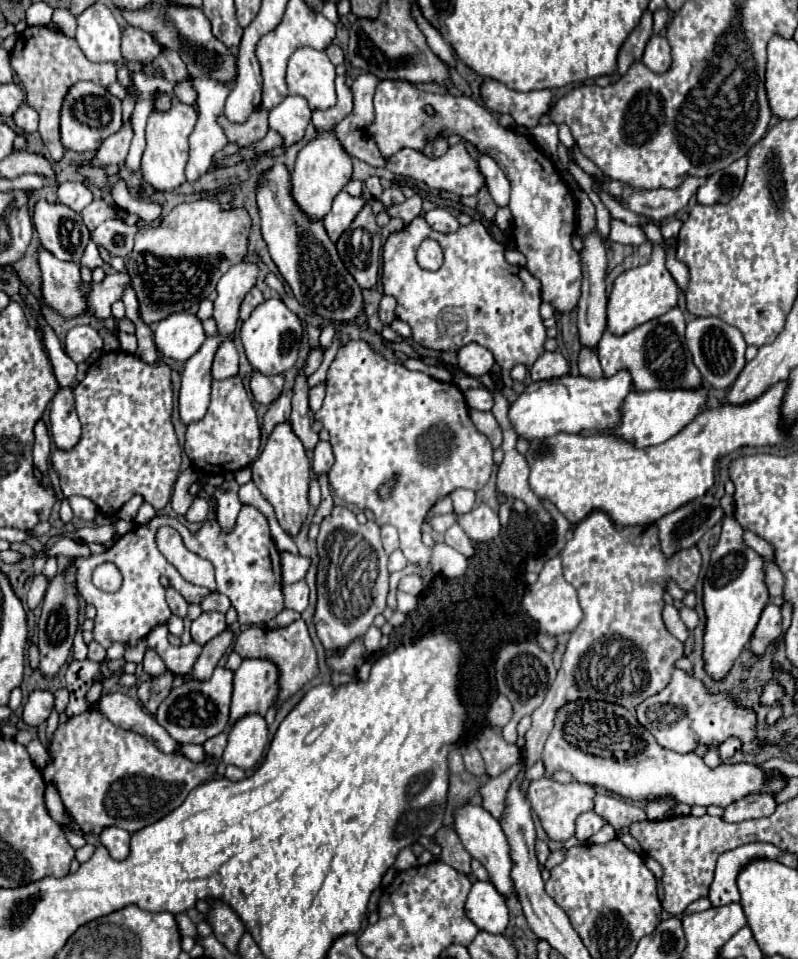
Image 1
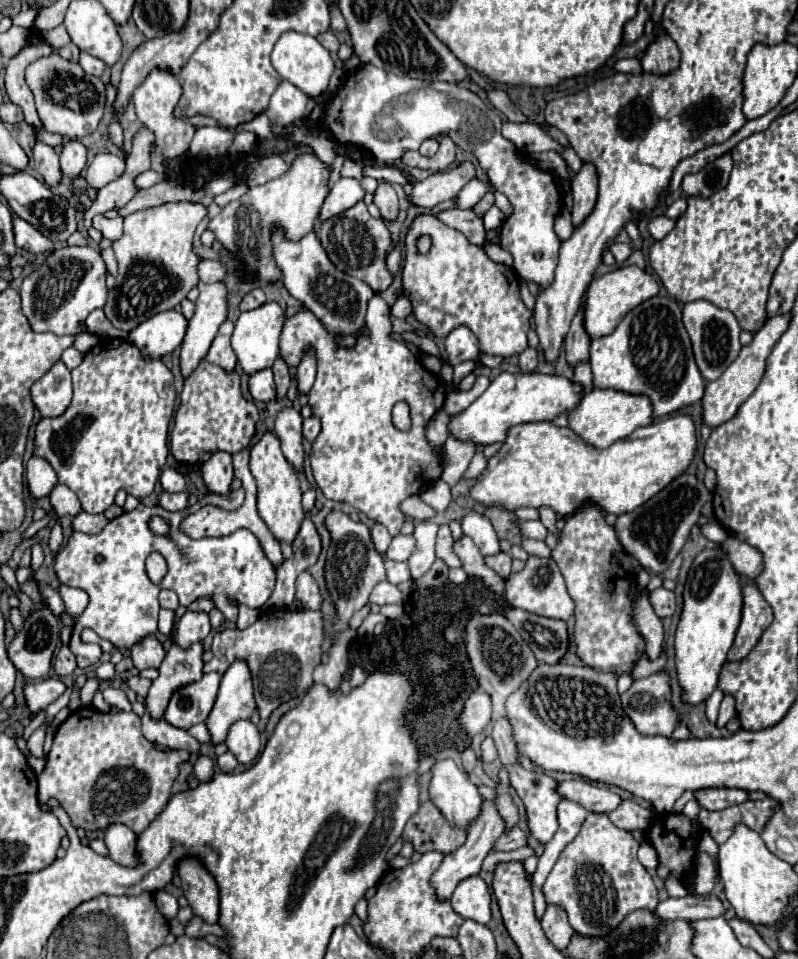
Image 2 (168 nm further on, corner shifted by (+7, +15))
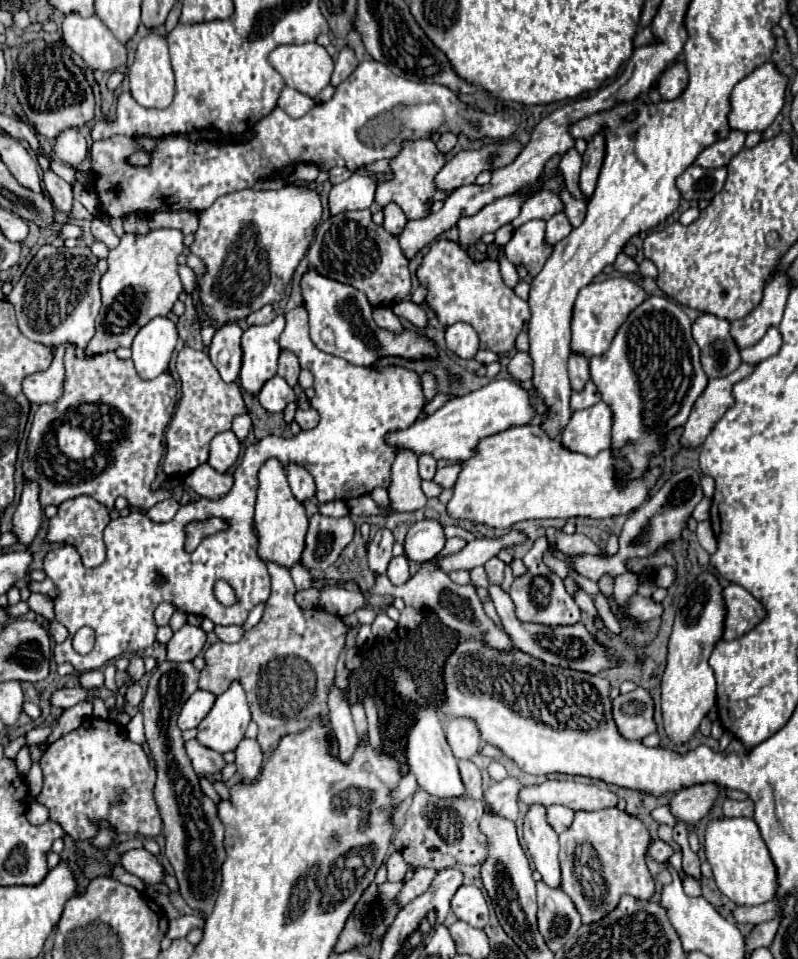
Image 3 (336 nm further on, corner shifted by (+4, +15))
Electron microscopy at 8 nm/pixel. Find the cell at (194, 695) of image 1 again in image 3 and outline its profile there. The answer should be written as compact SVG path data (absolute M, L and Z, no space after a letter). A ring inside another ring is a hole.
M196 690L188 700L186 704L182 706L180 710L180 716L178 716L178 728L180 730L188 730L188 728L196 728L204 716L210 712L210 708L214 706L214 700L216 696L208 690Z

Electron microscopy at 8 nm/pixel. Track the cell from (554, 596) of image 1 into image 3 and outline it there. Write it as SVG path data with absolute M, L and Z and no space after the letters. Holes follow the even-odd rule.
M540 536L534 540L530 552L522 558L526 566L526 574L514 578L510 586L510 596L516 606L516 616L524 622L538 622L538 624L548 624L548 626L576 624L580 622L580 608L574 602L574 598L566 592L564 580L544 564L542 556L546 550L548 550L548 538Z

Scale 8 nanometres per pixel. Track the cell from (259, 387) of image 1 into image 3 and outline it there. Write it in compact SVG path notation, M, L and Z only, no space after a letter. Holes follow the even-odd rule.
M272 376L258 392L258 400L268 412L282 412L290 400L296 400L296 396L284 378Z

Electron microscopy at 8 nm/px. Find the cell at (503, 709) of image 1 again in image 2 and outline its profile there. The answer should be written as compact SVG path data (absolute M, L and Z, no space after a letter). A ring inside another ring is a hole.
M475 690L465 702L465 708L459 716L459 724L467 732L467 736L473 738L481 734L489 722L491 722L491 698L483 690Z

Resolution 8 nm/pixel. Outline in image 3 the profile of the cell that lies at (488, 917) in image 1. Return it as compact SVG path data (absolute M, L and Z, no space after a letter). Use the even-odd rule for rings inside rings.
M460 886L452 898L452 912L458 920L472 924L474 928L484 928L488 924L488 904L476 886Z

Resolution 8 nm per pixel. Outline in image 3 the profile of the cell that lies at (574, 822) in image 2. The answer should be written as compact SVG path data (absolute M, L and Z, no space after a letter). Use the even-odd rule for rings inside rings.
M554 804L554 806L548 806L548 822L552 824L552 828L560 834L564 832L566 828L570 828L574 820L574 810L566 808L566 806L560 806L560 804Z

